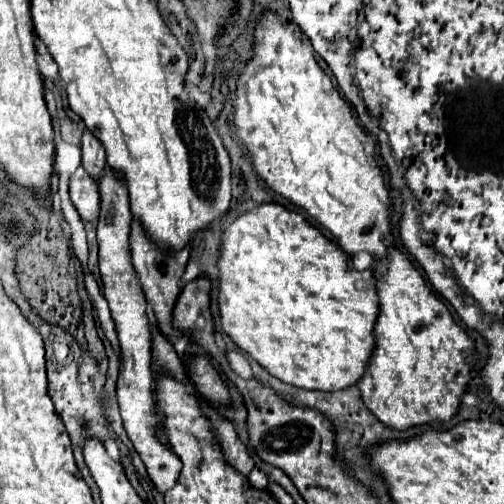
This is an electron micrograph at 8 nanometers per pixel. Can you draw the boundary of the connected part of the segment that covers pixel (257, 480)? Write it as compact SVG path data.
M254 467L252 471L250 472L248 476L249 483L253 488L265 490L268 486L268 478L266 474L258 469L257 467Z

